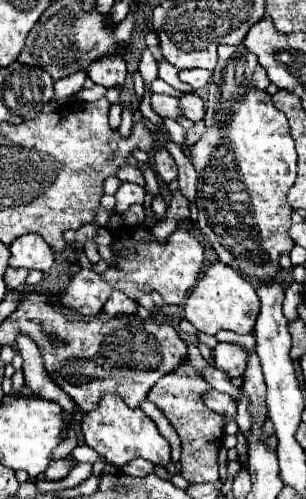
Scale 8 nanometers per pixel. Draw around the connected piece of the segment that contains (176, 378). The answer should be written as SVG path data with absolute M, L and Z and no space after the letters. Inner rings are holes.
M184 361L178 369L166 373L164 377L160 377L160 381L148 391L148 401L152 401L164 415L166 419L172 423L172 427L178 431L180 441L182 441L182 477L188 479L190 483L216 483L218 477L218 447L222 445L222 415L210 411L204 401L202 401L202 393L208 393L212 387L208 385L208 381L198 375L198 371L190 365L190 361Z

